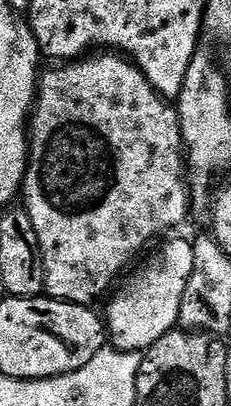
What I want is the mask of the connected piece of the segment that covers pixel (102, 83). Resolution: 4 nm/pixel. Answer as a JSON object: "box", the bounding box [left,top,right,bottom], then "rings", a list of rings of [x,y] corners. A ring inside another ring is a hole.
{"box":[22,51,192,306],"rings":[[[100,51],[83,59],[72,59],[61,69],[52,69],[43,74],[38,86],[38,96],[34,112],[30,118],[30,148],[28,150],[28,170],[22,186],[22,205],[28,210],[34,223],[34,231],[38,231],[38,243],[42,247],[42,255],[46,263],[46,293],[57,301],[69,301],[75,305],[95,306],[96,300],[107,294],[117,284],[116,276],[151,243],[155,237],[163,238],[171,234],[175,225],[180,225],[188,217],[192,209],[192,193],[188,190],[188,177],[184,174],[186,165],[186,146],[180,114],[172,109],[156,94],[154,86],[148,82],[149,74],[133,63],[127,56],[117,55],[112,51]]]}

